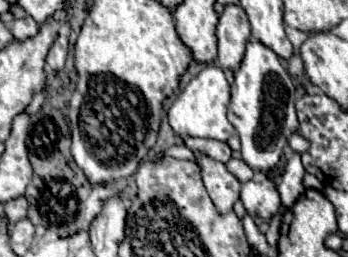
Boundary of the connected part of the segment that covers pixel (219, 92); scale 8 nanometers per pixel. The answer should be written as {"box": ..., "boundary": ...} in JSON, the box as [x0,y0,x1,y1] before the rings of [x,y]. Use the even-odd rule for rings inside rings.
{"box":[168,65,234,141],"boundary":[[[208,65],[196,77],[190,79],[184,91],[170,105],[168,121],[180,137],[190,135],[190,137],[208,137],[208,139],[228,141],[234,135],[234,127],[226,119],[228,103],[230,103],[230,85],[226,81],[224,71],[218,65]]]}

